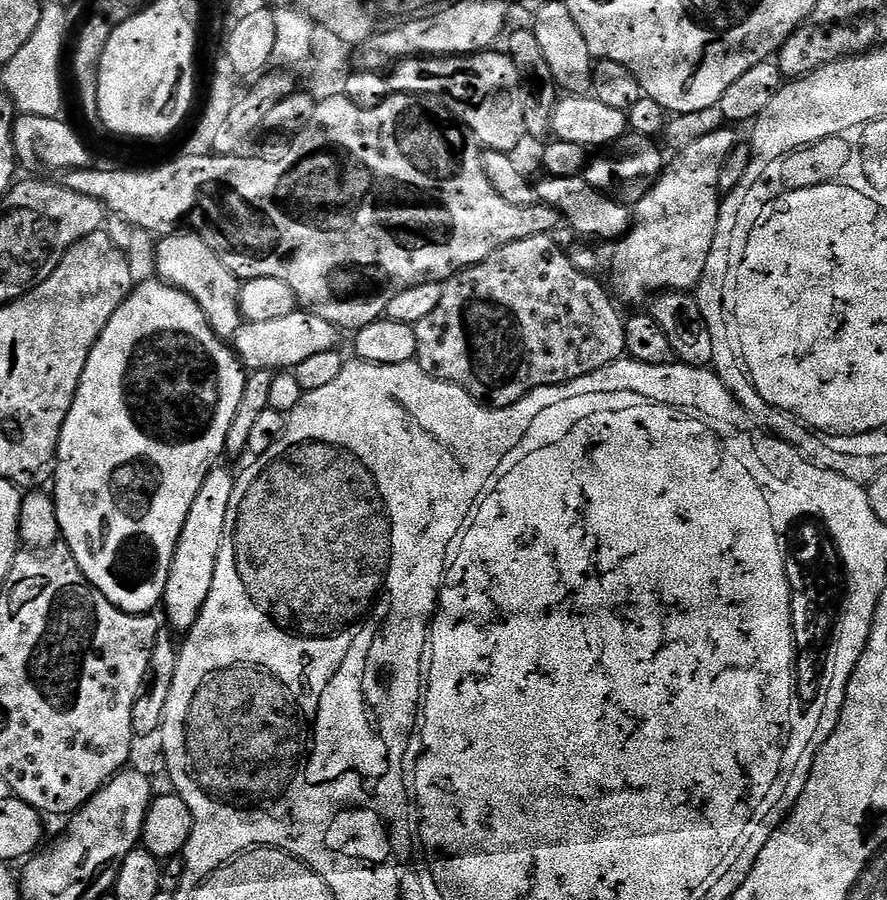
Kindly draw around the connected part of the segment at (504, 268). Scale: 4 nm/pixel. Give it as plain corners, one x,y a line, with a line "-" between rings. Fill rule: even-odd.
549,234
534,238
522,238
522,242
510,242
506,246
502,246
502,250
490,254
490,258
486,258
469,268
464,268
447,280
444,284
444,294
442,302
438,304
438,310
428,314
426,318
422,318
422,322
418,322
414,326
418,338
415,361
422,366
422,370
426,370
426,374
430,374
435,380
445,380
451,384
457,384
462,390
469,392
475,400
481,401
485,405
494,408
508,408
511,404
518,403
526,394
533,392
535,388
569,384
571,380
577,380
602,370
606,365
614,363
625,355
625,317
620,316
619,310
621,311
621,309
618,307
617,301
613,299
605,285
603,288
595,280
597,278
595,275
578,270
578,266
574,266
571,255
560,249
556,238
555,235

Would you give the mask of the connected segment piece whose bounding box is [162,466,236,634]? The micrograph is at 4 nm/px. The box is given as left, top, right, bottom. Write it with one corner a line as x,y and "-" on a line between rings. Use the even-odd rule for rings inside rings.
224,466
213,468
206,482
202,482
202,490
198,490
190,514
186,514
186,526
182,526
174,562
170,562
170,578
166,578
162,601
162,612
168,615
173,633
186,634
192,629
210,594
210,586
214,586
214,566
218,562
218,550
226,530
226,510
230,510
230,494
234,494
235,485
236,476
228,473

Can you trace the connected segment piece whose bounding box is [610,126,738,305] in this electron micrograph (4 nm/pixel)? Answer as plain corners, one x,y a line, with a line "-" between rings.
725,126
714,134
706,134
706,138
698,138
698,142
679,149
675,153
676,161
667,165
656,185
634,206
632,228
615,245
616,253
612,256
610,292
621,305
640,304
644,299
645,303
653,294
666,291
691,293
699,285
718,230
722,203
719,172
738,144
738,138
731,130
733,131
731,127

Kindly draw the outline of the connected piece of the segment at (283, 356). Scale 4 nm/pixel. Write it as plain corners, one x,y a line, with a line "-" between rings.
297,310
286,314
286,318
273,318
271,322
241,323
240,329
232,337
230,344
240,363
249,373
269,370
295,370
306,358
314,354
326,354
326,350
337,350
341,347
341,329
335,328
326,318

